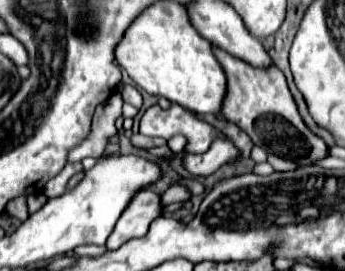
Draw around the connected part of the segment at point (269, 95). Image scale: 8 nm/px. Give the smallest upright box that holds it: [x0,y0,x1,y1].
[213,47,327,165]

